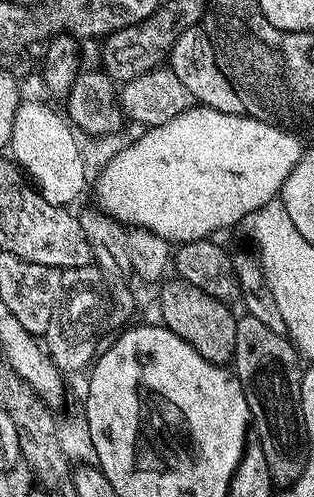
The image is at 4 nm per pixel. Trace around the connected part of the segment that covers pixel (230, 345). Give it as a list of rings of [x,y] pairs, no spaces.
[[[182,280],[164,281],[163,291],[159,294],[159,310],[163,313],[162,325],[172,330],[181,340],[185,340],[205,360],[227,364],[235,357],[235,337],[237,336],[237,314],[230,310],[228,303],[222,298],[209,296],[209,292],[201,292],[193,284]]]

